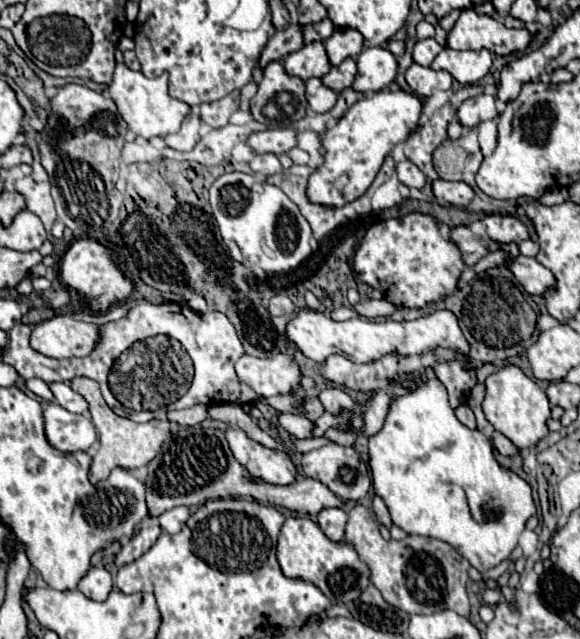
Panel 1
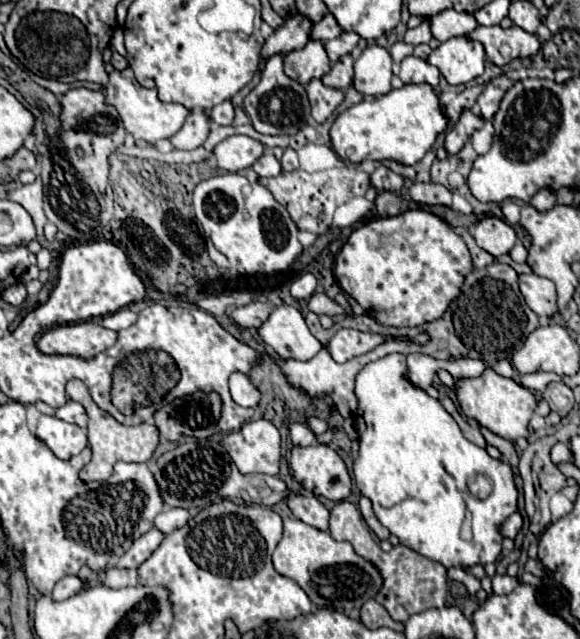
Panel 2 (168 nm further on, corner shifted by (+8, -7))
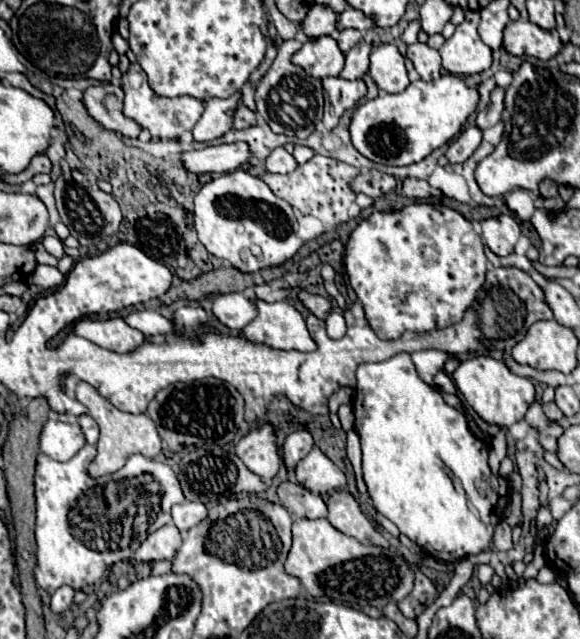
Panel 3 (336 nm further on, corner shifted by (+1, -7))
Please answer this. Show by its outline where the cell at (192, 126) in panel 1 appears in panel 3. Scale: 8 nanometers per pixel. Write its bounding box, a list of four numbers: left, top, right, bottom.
[193,92,241,142]

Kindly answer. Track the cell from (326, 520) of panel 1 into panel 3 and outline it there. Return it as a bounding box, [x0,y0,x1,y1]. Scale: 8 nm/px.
[277,482,327,518]

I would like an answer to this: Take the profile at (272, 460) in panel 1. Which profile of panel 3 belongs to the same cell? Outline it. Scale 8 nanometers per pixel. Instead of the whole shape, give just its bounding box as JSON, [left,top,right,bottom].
[235,426,281,480]

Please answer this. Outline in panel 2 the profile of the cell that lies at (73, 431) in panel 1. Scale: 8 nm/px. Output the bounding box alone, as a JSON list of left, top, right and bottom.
[36,414,88,460]

